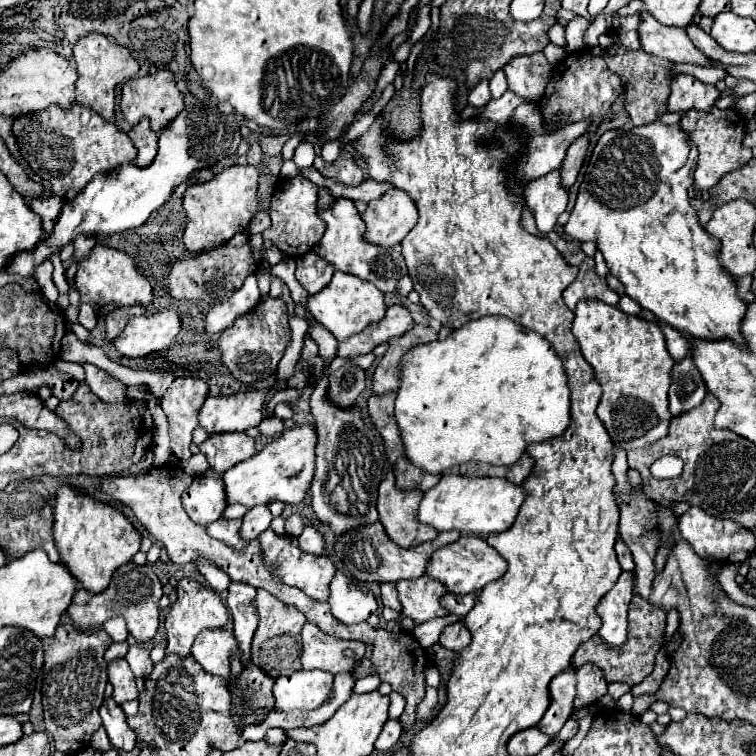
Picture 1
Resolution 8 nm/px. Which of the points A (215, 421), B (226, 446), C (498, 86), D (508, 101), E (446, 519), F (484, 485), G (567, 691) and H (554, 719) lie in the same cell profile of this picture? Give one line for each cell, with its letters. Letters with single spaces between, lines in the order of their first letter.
A
B
C
D
E F
G H

